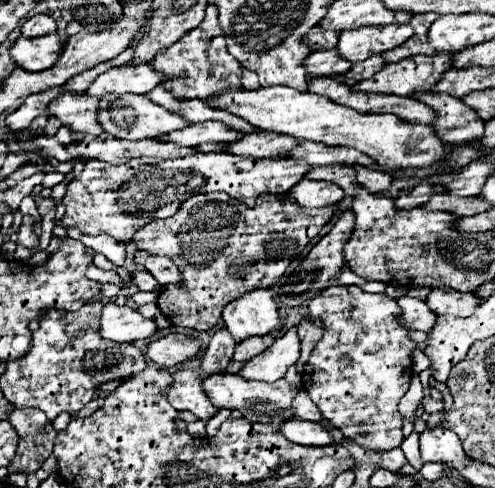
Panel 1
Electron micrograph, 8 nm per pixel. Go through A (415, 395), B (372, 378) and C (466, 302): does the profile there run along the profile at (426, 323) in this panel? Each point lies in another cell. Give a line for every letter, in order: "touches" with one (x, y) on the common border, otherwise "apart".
A: apart
B: touches (399, 316)
C: touches (431, 308)

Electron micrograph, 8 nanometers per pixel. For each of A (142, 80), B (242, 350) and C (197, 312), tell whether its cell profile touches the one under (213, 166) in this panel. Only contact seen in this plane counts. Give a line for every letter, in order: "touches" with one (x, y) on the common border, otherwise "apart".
A: apart
B: apart
C: touches (209, 193)

